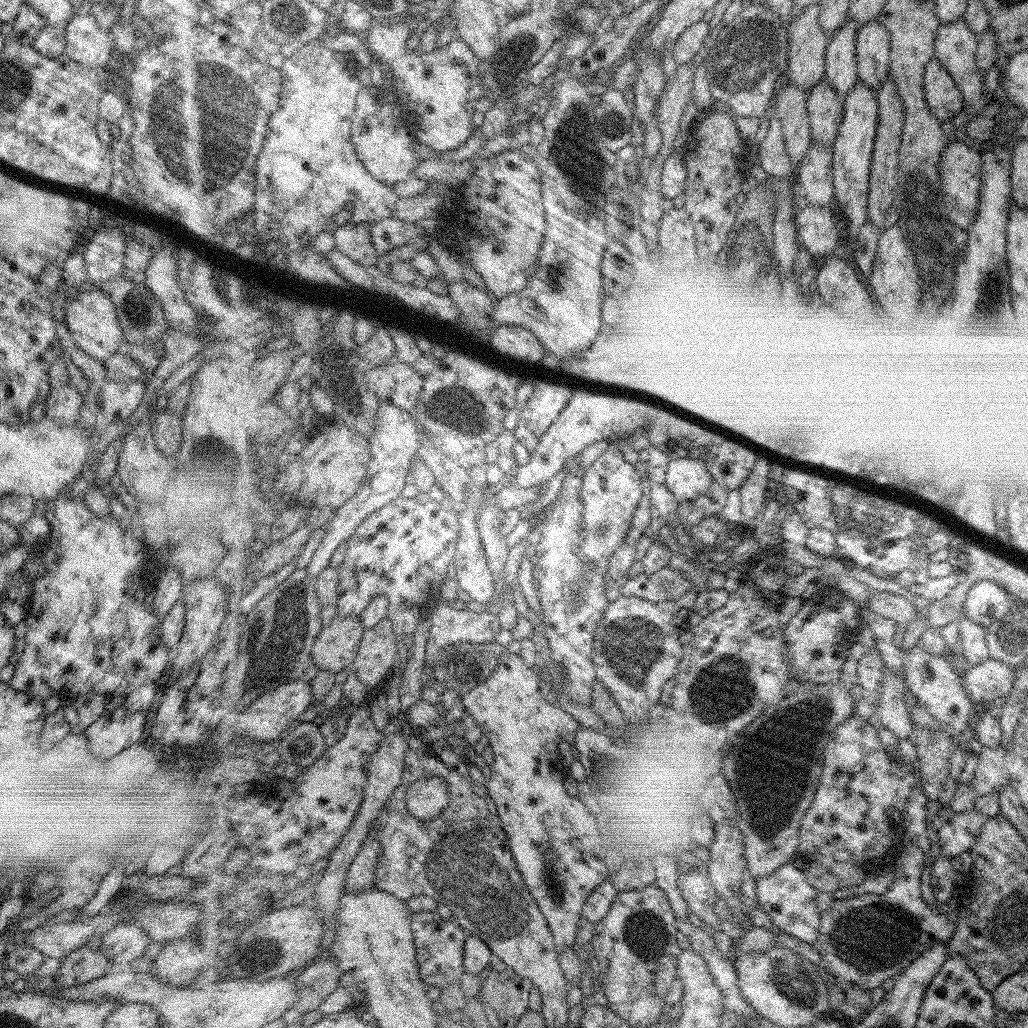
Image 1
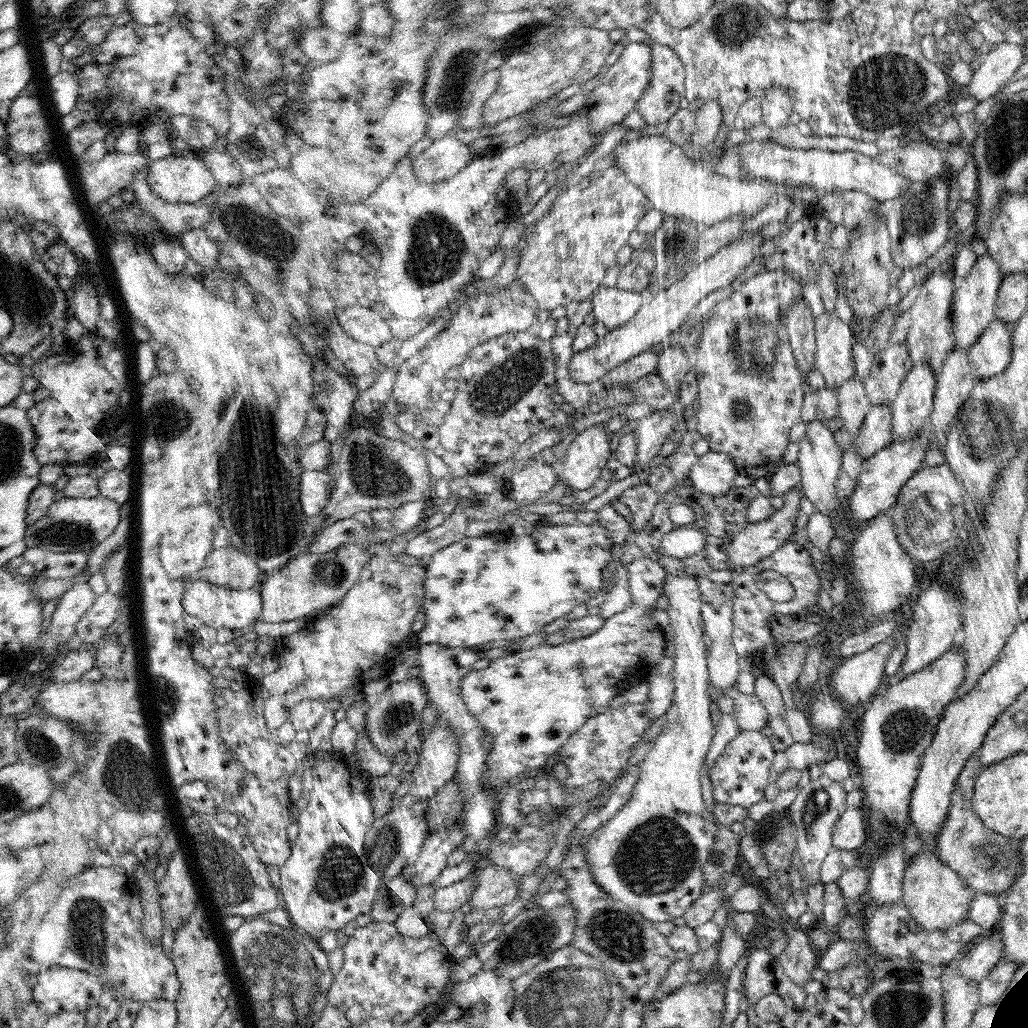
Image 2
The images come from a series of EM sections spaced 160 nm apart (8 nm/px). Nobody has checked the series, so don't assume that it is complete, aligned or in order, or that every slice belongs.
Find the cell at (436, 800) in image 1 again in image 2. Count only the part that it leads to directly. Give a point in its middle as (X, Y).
(343, 648)

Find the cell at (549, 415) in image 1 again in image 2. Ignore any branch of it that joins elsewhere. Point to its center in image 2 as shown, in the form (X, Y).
(537, 479)

